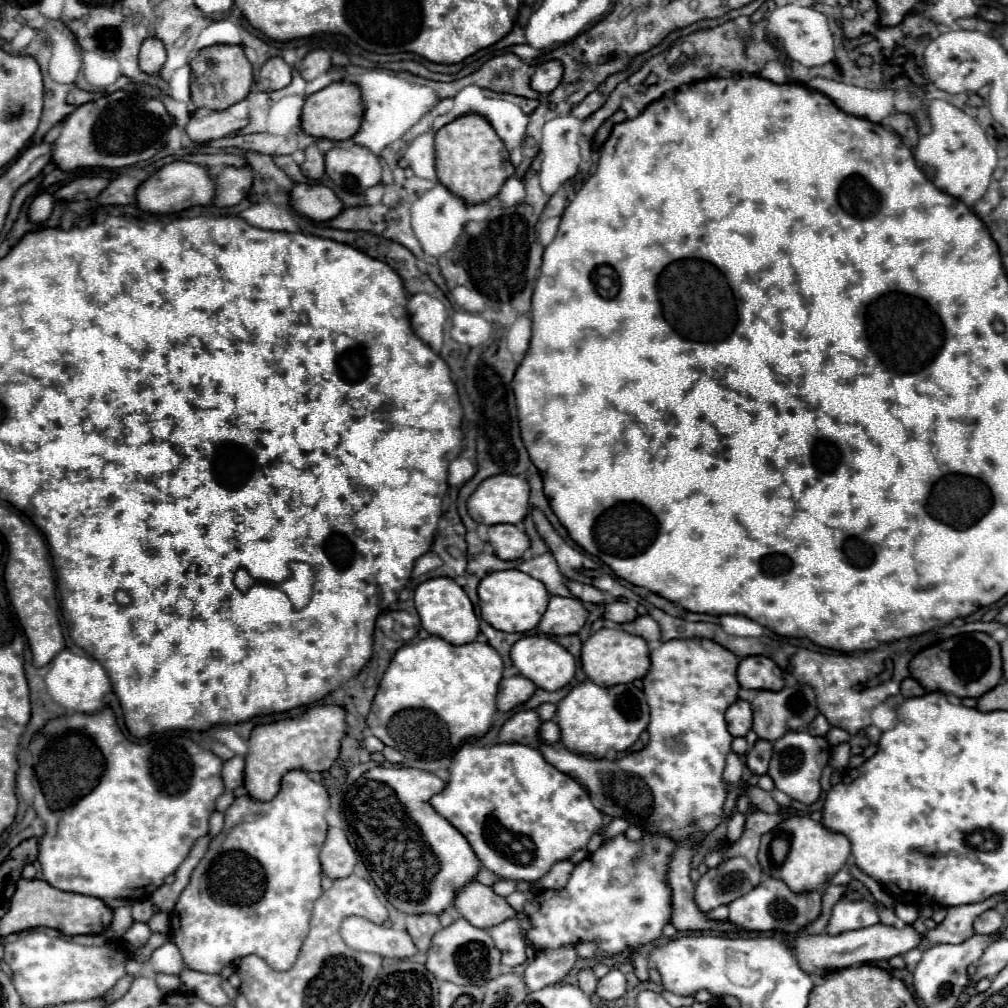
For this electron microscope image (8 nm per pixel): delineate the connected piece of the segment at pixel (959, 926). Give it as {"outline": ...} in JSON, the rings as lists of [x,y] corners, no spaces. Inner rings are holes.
{"outline":[[[993,896],[985,902],[979,902],[979,904],[965,904],[965,906],[953,906],[951,908],[951,938],[957,940],[967,940],[973,936],[973,920],[983,914],[985,910],[989,908],[995,908],[1001,900],[1005,900],[1007,896]]]}

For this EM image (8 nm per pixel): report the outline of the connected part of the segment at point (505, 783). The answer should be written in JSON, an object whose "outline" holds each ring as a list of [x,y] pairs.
{"outline":[[[465,744],[453,758],[453,764],[449,768],[451,772],[451,778],[447,782],[447,788],[441,792],[441,794],[435,794],[431,798],[431,806],[443,816],[447,818],[465,838],[467,842],[471,844],[471,848],[475,850],[475,854],[479,856],[481,864],[489,870],[493,870],[495,874],[499,874],[501,878],[507,878],[507,880],[539,880],[545,872],[549,872],[549,868],[557,862],[557,860],[567,860],[571,856],[571,852],[579,850],[579,848],[585,848],[591,834],[599,832],[603,828],[603,814],[593,806],[593,802],[589,800],[587,792],[567,774],[559,772],[557,768],[553,768],[545,758],[543,754],[537,750],[537,748],[531,748],[531,746],[523,746],[523,744],[495,744],[491,748],[481,748],[481,746],[473,746],[473,744]]]}

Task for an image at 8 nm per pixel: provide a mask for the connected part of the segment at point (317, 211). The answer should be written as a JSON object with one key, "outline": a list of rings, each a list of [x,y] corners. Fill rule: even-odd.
{"outline":[[[295,184],[291,190],[291,206],[297,214],[307,216],[315,222],[325,222],[343,210],[339,198],[321,184]]]}

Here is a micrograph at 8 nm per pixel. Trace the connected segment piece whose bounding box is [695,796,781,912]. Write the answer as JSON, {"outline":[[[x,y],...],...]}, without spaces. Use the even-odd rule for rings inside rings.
{"outline":[[[739,798],[737,802],[739,810],[747,816],[747,826],[745,826],[745,832],[743,836],[733,842],[729,846],[729,850],[725,852],[725,858],[723,862],[717,866],[717,868],[711,868],[705,876],[701,876],[701,880],[697,882],[695,886],[695,900],[697,900],[697,906],[703,910],[703,912],[709,912],[721,904],[729,904],[733,902],[735,898],[751,892],[753,888],[757,888],[761,884],[761,876],[763,876],[763,870],[759,866],[759,860],[757,860],[757,850],[759,850],[759,842],[761,842],[761,834],[773,830],[777,826],[777,820],[781,820],[779,814],[767,814],[767,812],[749,812],[749,806],[747,806],[747,798]]]}

